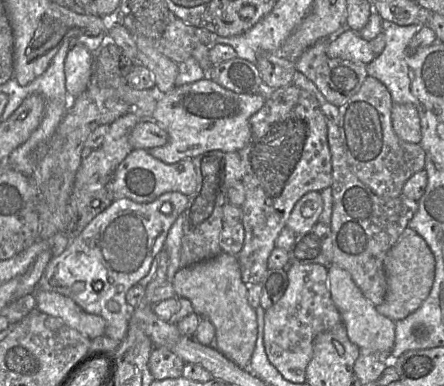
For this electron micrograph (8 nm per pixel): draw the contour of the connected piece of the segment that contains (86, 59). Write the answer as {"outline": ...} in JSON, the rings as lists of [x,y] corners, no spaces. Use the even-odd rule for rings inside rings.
{"outline":[[[77,39],[69,40],[69,50],[64,67],[67,93],[70,99],[79,96],[86,88],[90,80],[93,54],[88,49],[77,43]]]}

